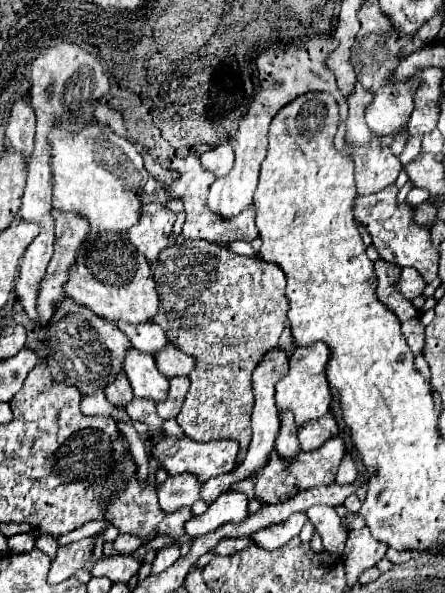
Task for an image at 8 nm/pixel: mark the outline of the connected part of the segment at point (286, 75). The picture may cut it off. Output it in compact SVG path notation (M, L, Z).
M321 35L321 37L313 37L311 41L307 41L299 47L281 49L281 47L273 45L257 57L261 89L259 89L249 113L239 121L239 129L237 129L237 137L235 137L237 139L235 165L227 177L221 177L211 185L211 189L207 193L207 209L217 213L225 221L231 221L239 213L243 213L245 209L249 209L253 205L253 193L257 189L257 179L259 179L259 165L265 159L267 129L269 129L271 117L281 107L285 107L287 103L297 99L299 95L319 93L319 91L331 93L339 105L340 123L345 122L348 117L347 101L341 97L337 85L333 83L333 73L325 67L325 59L335 49L335 45L337 43L331 37Z

